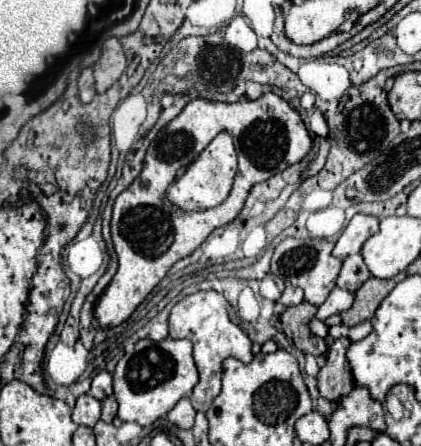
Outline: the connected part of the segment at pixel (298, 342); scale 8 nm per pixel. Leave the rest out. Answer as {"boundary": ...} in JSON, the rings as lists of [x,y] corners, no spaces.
{"boundary":[[[304,301],[300,305],[286,307],[286,311],[280,315],[280,321],[282,321],[282,331],[288,335],[288,339],[292,339],[296,349],[318,357],[326,353],[326,343],[324,339],[318,339],[316,335],[312,335],[308,329],[308,323],[314,315],[316,315],[316,307]]]}

